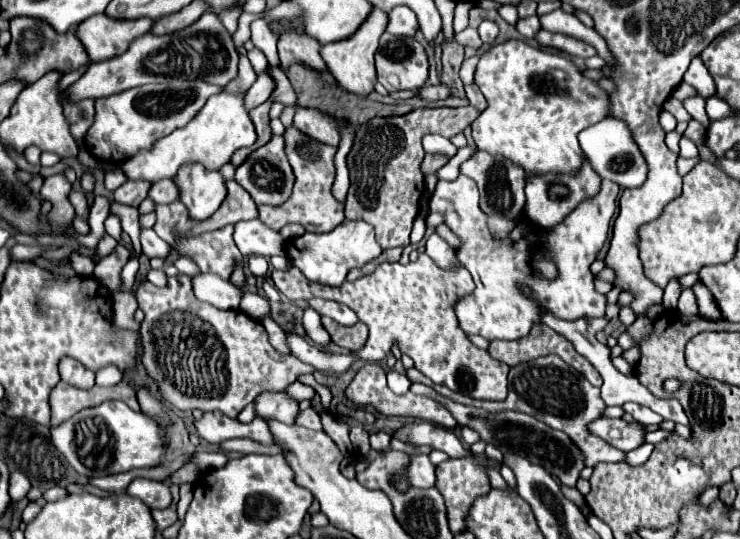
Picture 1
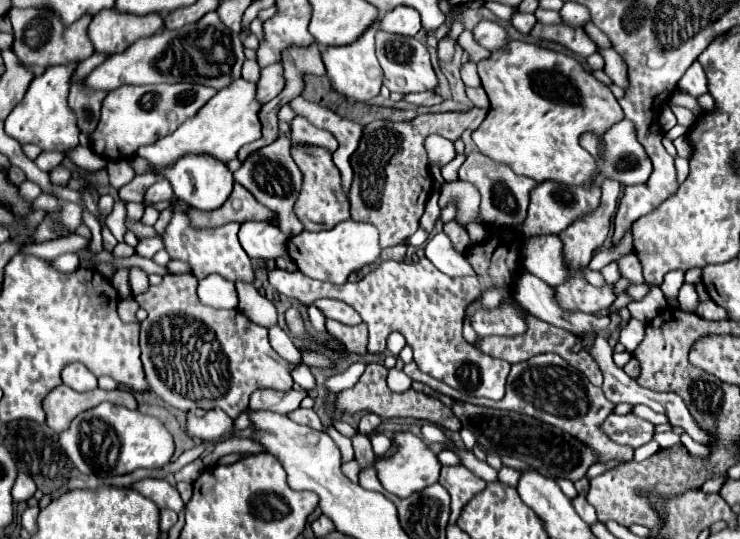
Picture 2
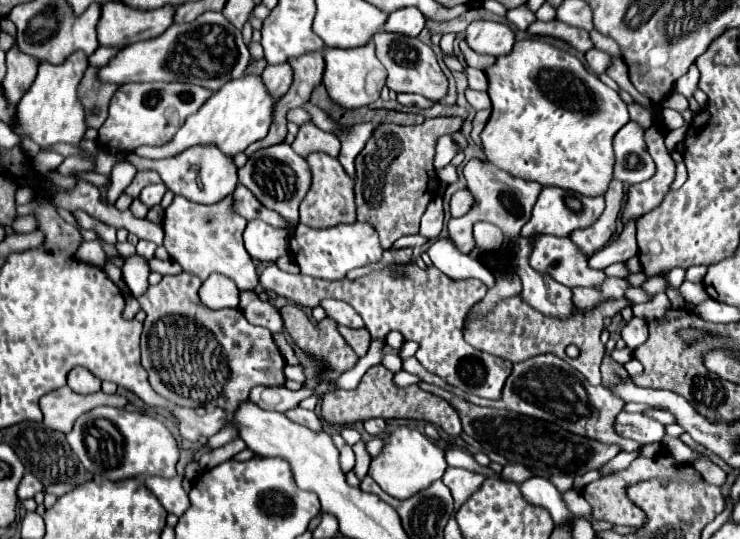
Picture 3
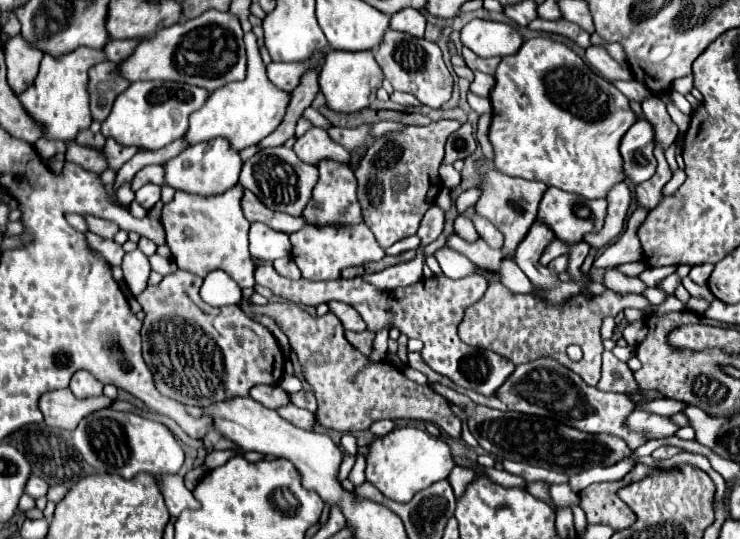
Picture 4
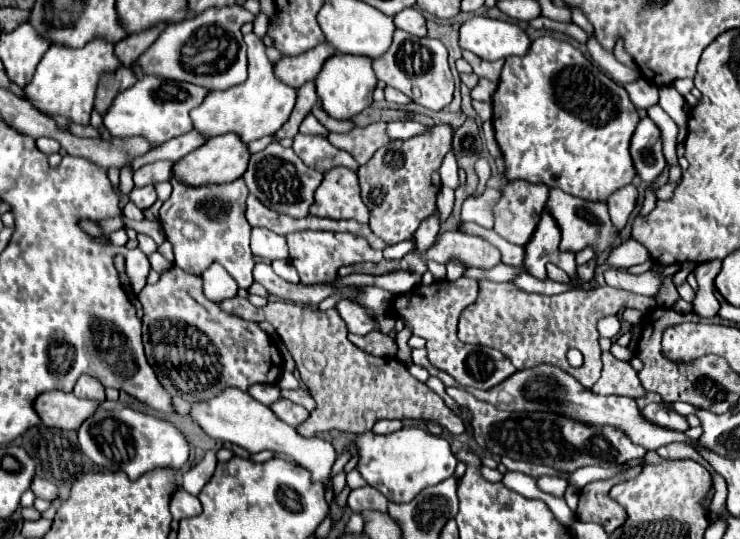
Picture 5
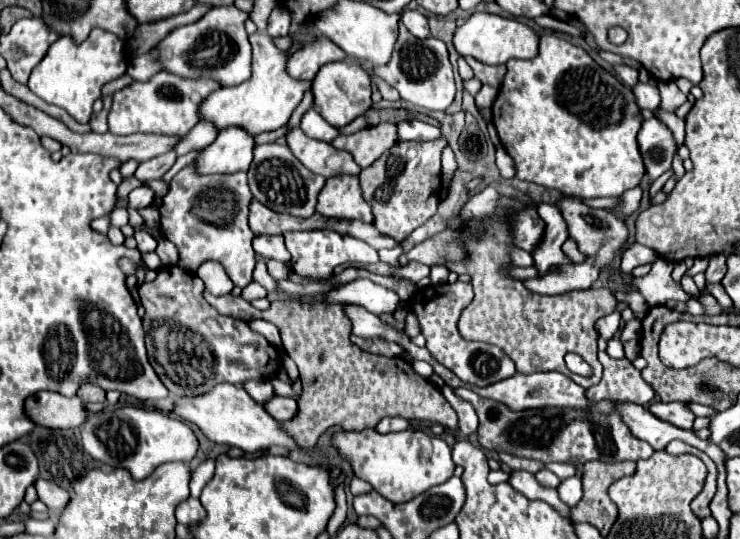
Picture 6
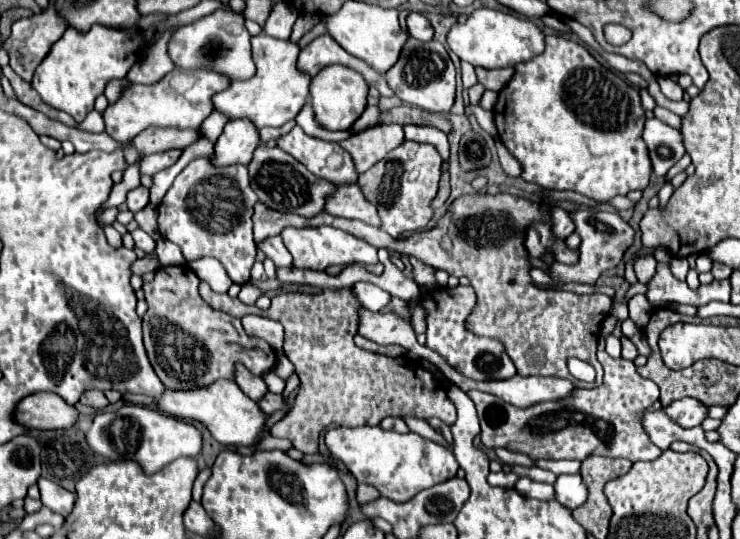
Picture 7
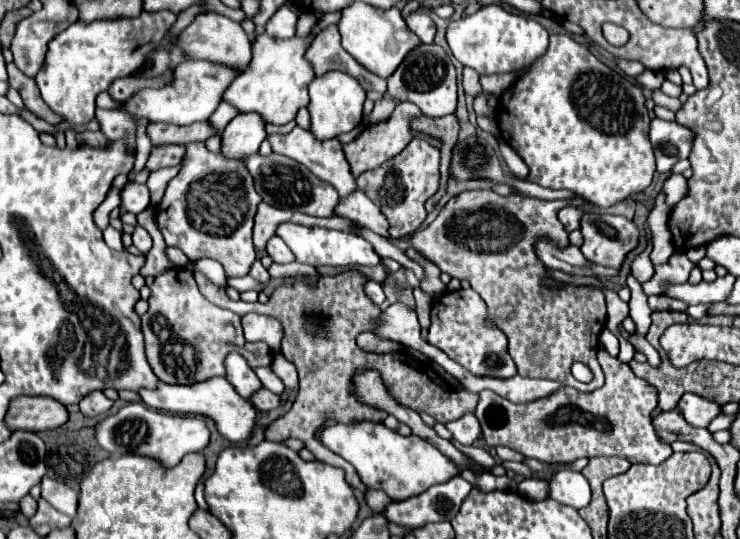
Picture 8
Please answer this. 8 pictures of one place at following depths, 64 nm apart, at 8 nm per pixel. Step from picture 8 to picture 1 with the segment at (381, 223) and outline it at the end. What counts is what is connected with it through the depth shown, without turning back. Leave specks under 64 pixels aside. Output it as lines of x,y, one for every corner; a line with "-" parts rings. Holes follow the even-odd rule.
292,124
284,130
284,152
288,162
292,164
292,172
296,174
296,184
292,188
292,196
280,206
258,206
258,220
264,222
274,232
280,232
286,224
302,224
304,228
312,228
310,232
330,232
344,220
344,204
336,202
330,194
330,186
336,176
334,154
338,148
328,144
320,144
312,140
312,136
304,136
304,132
296,132

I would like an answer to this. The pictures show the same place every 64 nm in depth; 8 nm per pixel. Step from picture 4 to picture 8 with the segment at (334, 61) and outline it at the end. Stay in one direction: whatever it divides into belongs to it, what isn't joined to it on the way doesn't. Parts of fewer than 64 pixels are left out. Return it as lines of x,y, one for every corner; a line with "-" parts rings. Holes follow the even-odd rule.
326,72
326,76
316,76
310,84
310,116
312,116
312,134
318,140
336,138
342,132
350,132
362,120
362,106
366,100
366,90
354,76
346,72

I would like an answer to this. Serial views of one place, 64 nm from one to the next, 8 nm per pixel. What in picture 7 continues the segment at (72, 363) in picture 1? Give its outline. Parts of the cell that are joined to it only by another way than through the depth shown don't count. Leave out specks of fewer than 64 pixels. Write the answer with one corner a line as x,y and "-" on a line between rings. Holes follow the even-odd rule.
88,390
88,392
84,392
82,398
80,398
80,402
88,404
88,406
94,406
98,410
102,410
104,406
108,406
108,400
106,400
106,396
104,396
102,390

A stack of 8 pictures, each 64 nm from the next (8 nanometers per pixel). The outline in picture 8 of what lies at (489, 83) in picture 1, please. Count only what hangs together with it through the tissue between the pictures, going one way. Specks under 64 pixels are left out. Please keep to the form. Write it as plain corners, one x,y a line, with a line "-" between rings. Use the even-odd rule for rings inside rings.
552,34
546,54
498,98
496,120
502,140
518,152
530,168
528,180
544,188
566,188
584,196
600,208
626,200
634,192
644,192
654,176
654,152
648,140
648,110
642,88
626,82
620,74
602,64
586,46
566,34

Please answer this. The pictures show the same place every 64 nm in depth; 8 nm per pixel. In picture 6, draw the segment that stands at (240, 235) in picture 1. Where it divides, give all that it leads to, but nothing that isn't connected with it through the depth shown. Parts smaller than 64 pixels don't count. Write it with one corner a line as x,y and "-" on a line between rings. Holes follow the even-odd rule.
254,236
252,248
256,254
260,254
268,260
272,258
272,260
280,260
284,264
290,262
290,254
286,252
282,236

